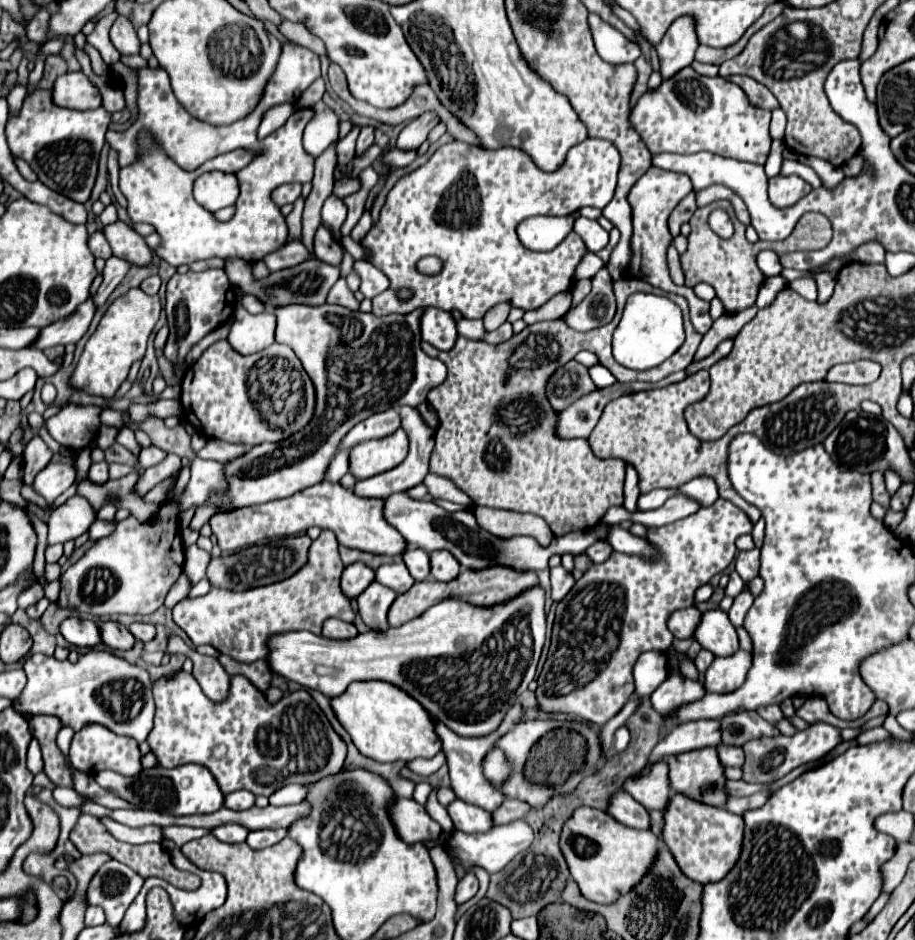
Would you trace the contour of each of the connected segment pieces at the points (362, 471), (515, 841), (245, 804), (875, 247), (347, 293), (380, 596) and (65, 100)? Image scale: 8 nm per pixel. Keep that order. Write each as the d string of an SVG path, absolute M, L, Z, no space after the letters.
M398 429L388 439L372 439L350 451L350 473L356 479L374 477L400 465L408 455L408 437Z
M524 819L512 821L508 825L498 825L498 827L494 827L494 831L490 831L490 835L462 835L462 831L454 831L452 837L450 837L454 853L458 855L458 859L462 861L462 865L466 869L470 869L472 865L480 865L488 873L498 873L518 853L526 851L532 845L532 841L534 841L534 831Z
M236 791L234 795L226 797L226 807L230 809L248 809L256 801L256 795L250 791Z
M868 243L868 245L862 245L858 251L854 251L854 261L860 261L860 263L884 263L884 257L886 257L886 251L884 247L880 247L880 243Z
M338 279L334 283L334 287L328 291L326 303L336 303L336 305L342 305L342 307L350 307L352 311L358 309L358 301L354 299L352 291L346 287L346 281L344 279Z
M374 581L356 601L358 601L358 615L370 629L386 631L388 629L388 611L396 599L396 593L390 587L380 585Z
M64 73L56 79L52 99L60 107L68 109L98 109L102 107L102 95L98 87L82 73Z

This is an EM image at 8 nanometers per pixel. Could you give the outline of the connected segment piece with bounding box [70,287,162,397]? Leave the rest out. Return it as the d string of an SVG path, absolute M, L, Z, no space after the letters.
M140 287L130 289L128 293L120 295L116 301L112 301L102 315L96 331L88 339L84 353L72 373L72 385L78 389L98 395L98 397L114 397L116 389L122 385L126 379L130 367L134 361L142 361L144 351L146 351L146 341L154 329L154 325L160 319L160 297L146 295Z

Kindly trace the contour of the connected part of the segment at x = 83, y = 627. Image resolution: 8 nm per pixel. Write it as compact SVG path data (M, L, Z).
M78 617L66 619L60 627L64 639L76 647L96 647L102 643L100 625L94 621L82 621Z

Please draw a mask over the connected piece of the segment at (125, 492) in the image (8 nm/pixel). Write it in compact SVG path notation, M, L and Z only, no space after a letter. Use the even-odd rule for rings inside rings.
M136 471L122 479L106 481L106 483L94 483L88 477L84 477L76 485L76 493L90 499L90 505L94 507L96 513L100 511L100 507L112 503L116 509L120 509L120 507L128 509L138 521L148 521L158 513L158 509L154 505L144 503L142 497L136 495L136 491L134 491L136 479L138 479Z

